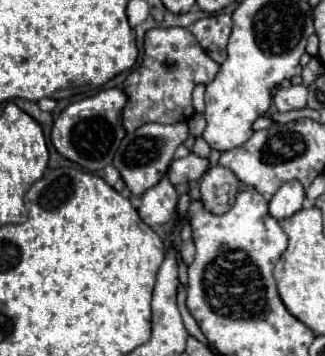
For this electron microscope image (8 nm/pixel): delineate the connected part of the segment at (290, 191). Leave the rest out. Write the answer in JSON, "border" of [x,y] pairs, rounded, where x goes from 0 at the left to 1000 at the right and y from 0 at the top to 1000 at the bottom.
{"border":[[[880,511],[831,562],[825,596],[849,618],[874,618],[898,601],[911,601],[929,584],[935,567],[935,522],[923,511]]]}

